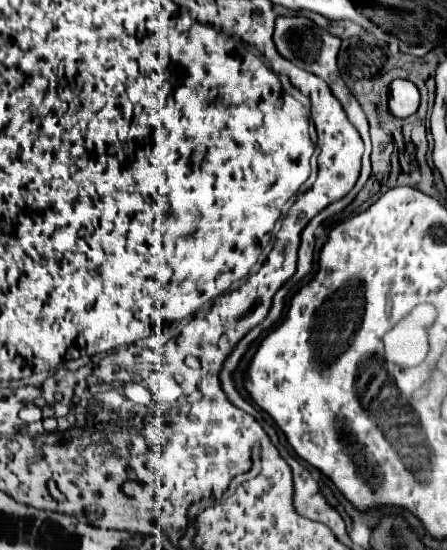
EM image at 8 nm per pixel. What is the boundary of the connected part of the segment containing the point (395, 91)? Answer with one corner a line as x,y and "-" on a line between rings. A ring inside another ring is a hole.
394,79
390,83
390,97
388,107
396,117
410,117
416,113
420,105
418,87
408,79

